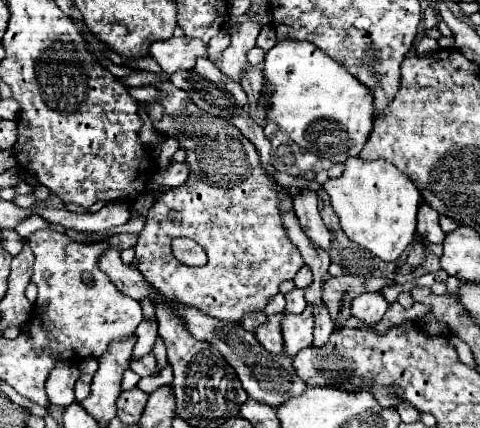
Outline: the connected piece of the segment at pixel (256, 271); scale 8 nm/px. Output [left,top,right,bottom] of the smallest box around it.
[135,82,305,324]

